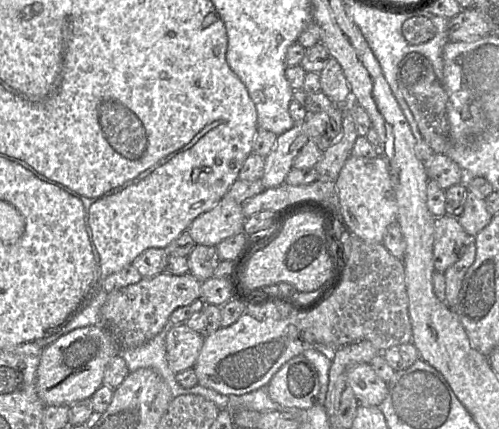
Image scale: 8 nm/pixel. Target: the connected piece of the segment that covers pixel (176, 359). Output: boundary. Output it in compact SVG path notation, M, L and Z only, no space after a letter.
M183 324L173 325L166 335L168 365L175 373L193 368L201 351L204 334Z

